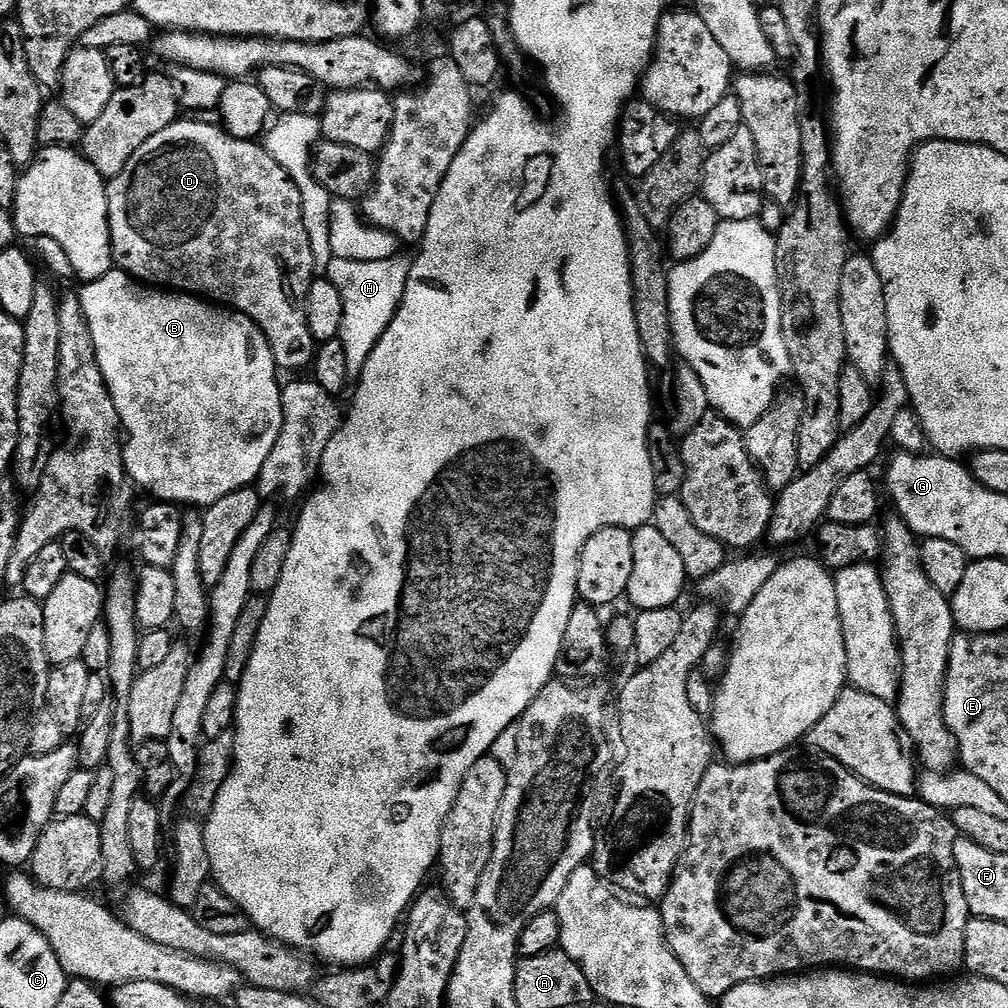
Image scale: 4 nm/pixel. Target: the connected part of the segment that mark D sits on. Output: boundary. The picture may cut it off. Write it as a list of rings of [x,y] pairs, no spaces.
[[[180,118],[172,125],[159,130],[148,141],[143,142],[133,157],[126,162],[125,169],[107,185],[109,200],[109,230],[112,239],[113,262],[119,271],[127,272],[135,280],[161,290],[175,290],[193,296],[199,296],[209,302],[215,302],[234,312],[240,312],[250,317],[266,334],[266,342],[270,342],[270,350],[276,359],[277,369],[304,368],[307,369],[316,358],[317,342],[308,329],[306,318],[306,298],[314,279],[316,267],[314,254],[310,250],[310,238],[306,234],[304,221],[304,203],[298,186],[290,178],[290,174],[276,159],[269,154],[263,143],[256,140],[239,140],[223,127],[215,123],[207,124],[204,118]]]

